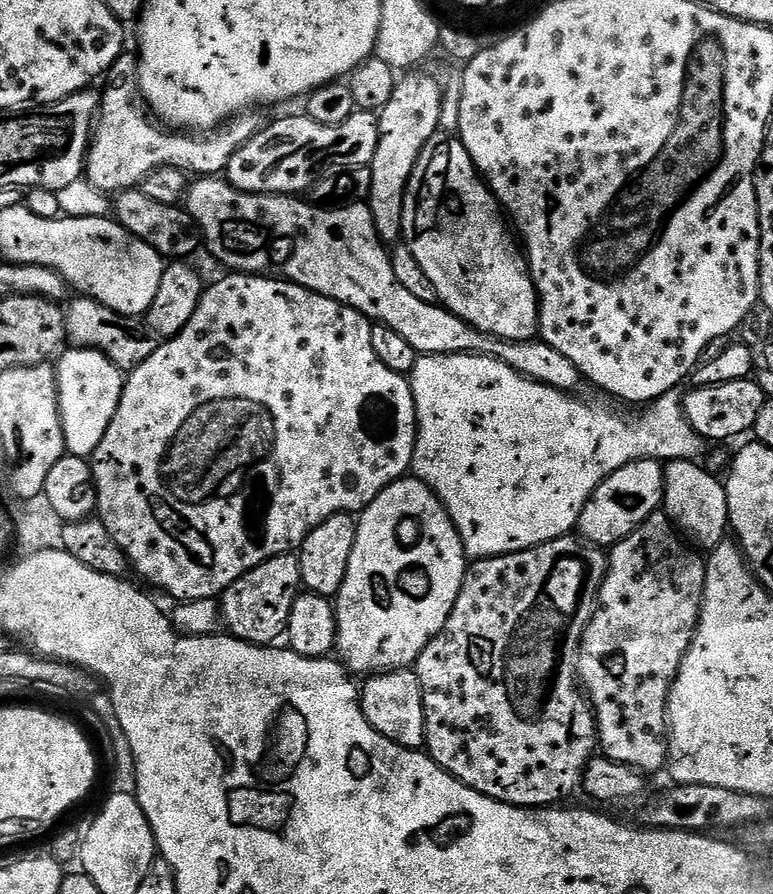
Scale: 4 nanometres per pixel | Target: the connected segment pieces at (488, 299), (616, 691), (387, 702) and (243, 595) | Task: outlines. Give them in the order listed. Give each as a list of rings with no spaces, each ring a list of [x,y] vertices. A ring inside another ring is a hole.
[[[438,134],[426,142],[408,183],[402,240],[414,258],[418,258],[418,266],[426,270],[426,278],[434,282],[437,301],[449,312],[470,322],[470,326],[480,332],[503,340],[534,340],[540,331],[536,283],[532,280],[532,269],[528,267],[525,253],[518,244],[516,249],[501,212],[501,205],[484,183],[484,177],[477,172],[464,143],[458,138]]]
[[[663,510],[642,522],[642,526],[638,526],[638,530],[625,540],[612,545],[607,553],[608,573],[600,587],[600,601],[580,640],[576,658],[576,675],[594,713],[599,751],[609,760],[644,774],[656,772],[659,768],[661,771],[665,767],[668,756],[668,695],[696,633],[700,607],[704,604],[706,560],[699,551],[691,550],[696,551],[681,539],[668,519],[668,513]]]
[[[398,668],[394,672],[378,672],[367,677],[368,680],[358,692],[360,710],[366,722],[378,734],[390,738],[404,748],[420,750],[424,748],[424,707],[422,690],[415,671]]]
[[[296,554],[275,556],[238,578],[219,597],[218,612],[229,633],[248,644],[271,645],[288,630],[290,610],[300,595],[300,557]]]

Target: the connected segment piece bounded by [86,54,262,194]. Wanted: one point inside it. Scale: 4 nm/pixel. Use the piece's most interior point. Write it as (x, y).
(125, 148)

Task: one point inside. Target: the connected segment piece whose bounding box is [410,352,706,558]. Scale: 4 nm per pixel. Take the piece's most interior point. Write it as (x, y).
(514, 462)

